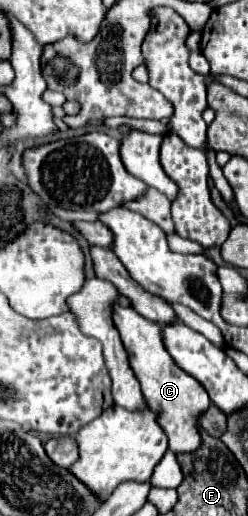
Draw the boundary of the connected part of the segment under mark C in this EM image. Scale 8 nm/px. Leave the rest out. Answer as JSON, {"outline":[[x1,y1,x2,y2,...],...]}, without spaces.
{"outline":[[116,303,114,325,122,337,124,349,130,359,130,367,136,379,142,383,142,395,146,403,160,413,158,423,162,425,164,433,170,439,170,449,174,453,196,453,198,447,202,445,198,429,200,413,204,413,204,409,212,405,206,389,174,363,174,359,170,357,170,353,162,343,162,327,158,323,152,323,142,315,138,315,134,309,124,309]]}

